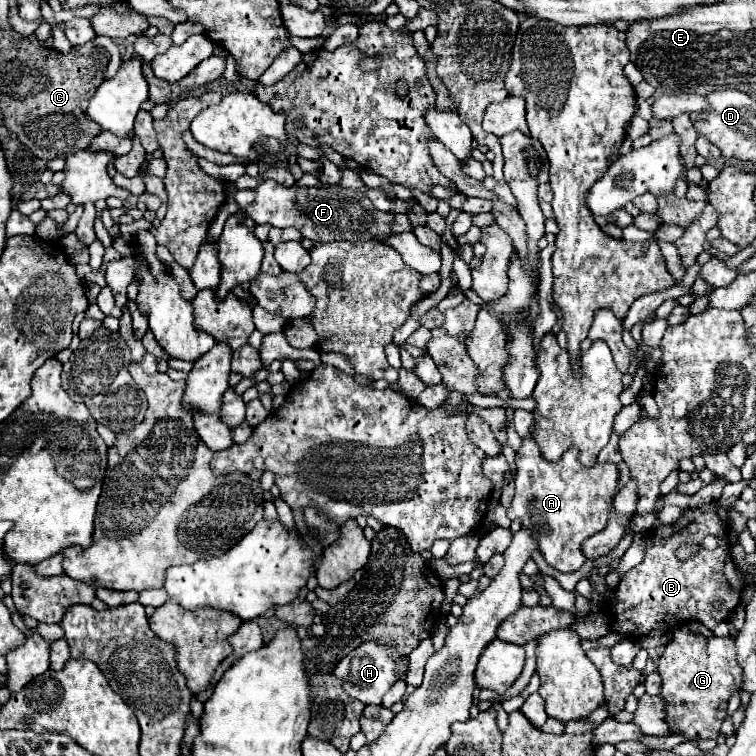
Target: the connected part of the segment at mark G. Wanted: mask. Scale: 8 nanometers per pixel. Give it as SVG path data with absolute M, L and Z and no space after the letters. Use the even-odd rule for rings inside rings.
M678 626L674 630L672 642L666 646L662 658L658 660L658 674L662 678L660 696L666 700L666 724L672 734L682 736L684 740L706 740L718 738L720 724L726 718L728 700L734 692L742 690L742 668L738 666L738 658L734 652L734 638L718 638L718 636L702 636L690 632L688 626Z

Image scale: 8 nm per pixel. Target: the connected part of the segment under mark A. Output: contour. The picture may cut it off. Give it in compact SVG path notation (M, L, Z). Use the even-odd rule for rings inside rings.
M532 432L522 438L516 466L516 494L508 508L508 518L518 518L522 526L538 530L540 552L550 566L560 572L576 572L584 564L584 554L580 552L582 540L606 526L606 508L616 490L618 468L610 462L582 466L576 448L566 450L558 462L548 462L542 458Z

